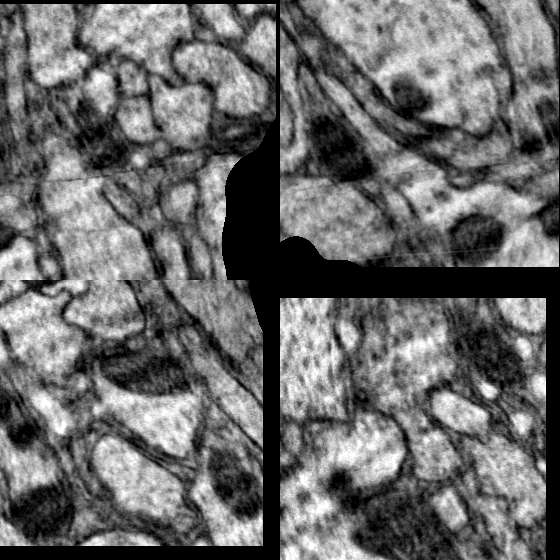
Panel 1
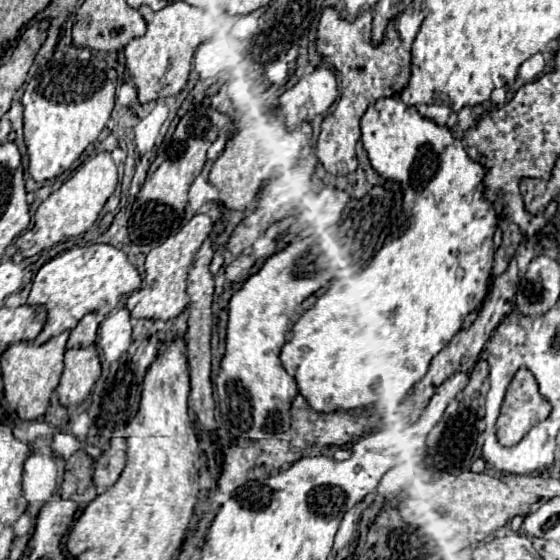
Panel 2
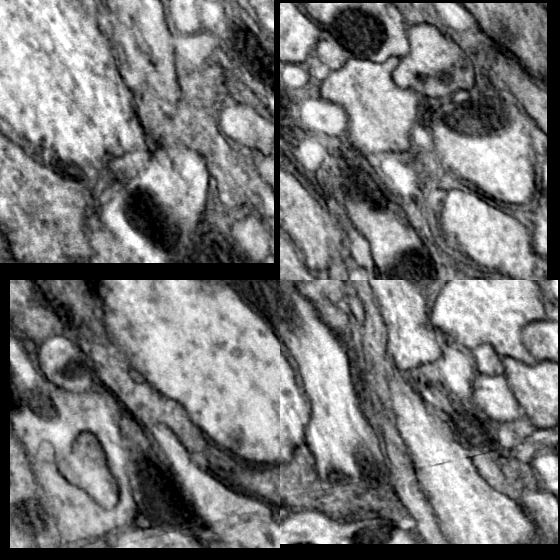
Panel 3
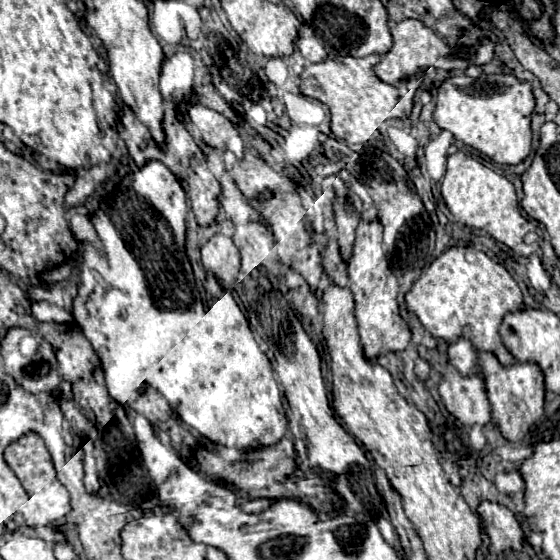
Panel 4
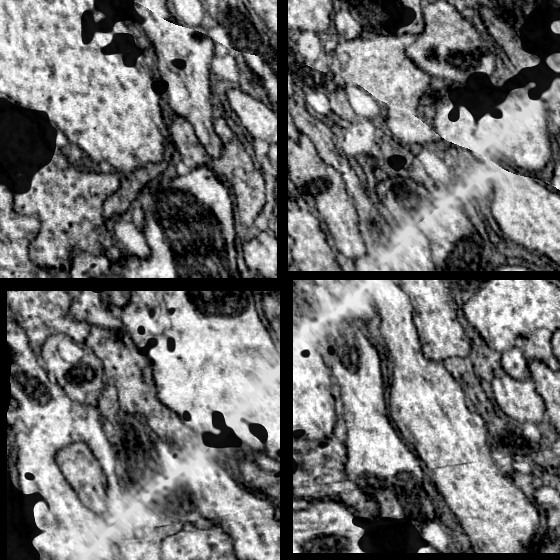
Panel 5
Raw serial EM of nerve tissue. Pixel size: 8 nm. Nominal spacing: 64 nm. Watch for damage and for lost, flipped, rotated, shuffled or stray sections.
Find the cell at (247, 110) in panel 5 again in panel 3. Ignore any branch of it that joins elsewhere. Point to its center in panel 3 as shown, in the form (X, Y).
(244, 124)

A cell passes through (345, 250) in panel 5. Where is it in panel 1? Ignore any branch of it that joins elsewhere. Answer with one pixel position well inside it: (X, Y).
(506, 471)

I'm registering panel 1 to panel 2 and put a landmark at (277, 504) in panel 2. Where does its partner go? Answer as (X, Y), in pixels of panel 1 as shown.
(534, 233)

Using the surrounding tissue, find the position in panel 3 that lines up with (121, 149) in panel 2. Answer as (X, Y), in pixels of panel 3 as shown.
(436, 189)

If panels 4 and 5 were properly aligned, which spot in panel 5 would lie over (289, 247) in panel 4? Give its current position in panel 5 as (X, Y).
(320, 265)

